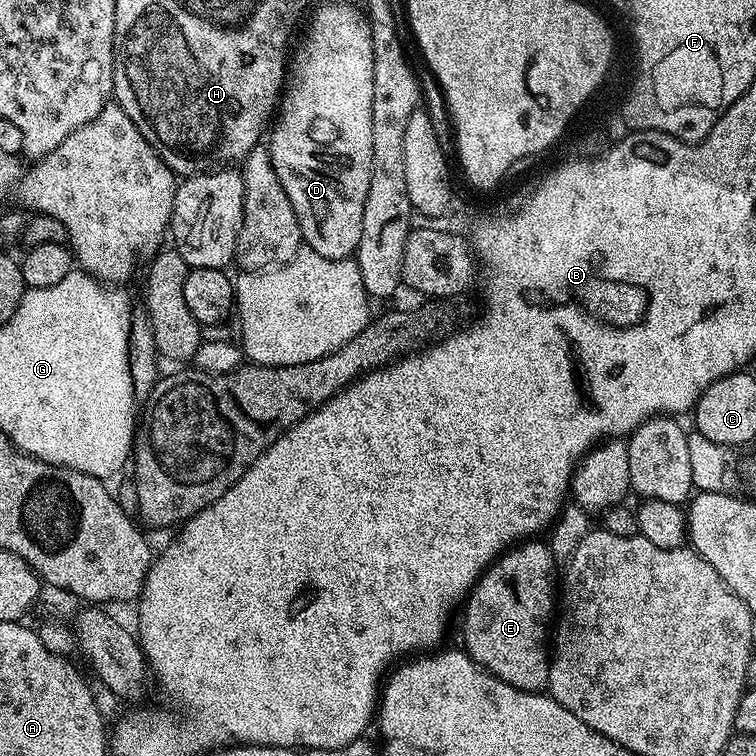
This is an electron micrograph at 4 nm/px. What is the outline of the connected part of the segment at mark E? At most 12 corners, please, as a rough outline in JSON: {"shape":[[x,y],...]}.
{"shape":[[532,538],[463,605],[463,647],[523,692],[548,687],[558,561]]}

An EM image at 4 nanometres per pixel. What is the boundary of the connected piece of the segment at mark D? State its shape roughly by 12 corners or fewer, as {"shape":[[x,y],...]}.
{"shape":[[324,4],[266,140],[301,241],[349,259],[370,190],[365,13]]}

